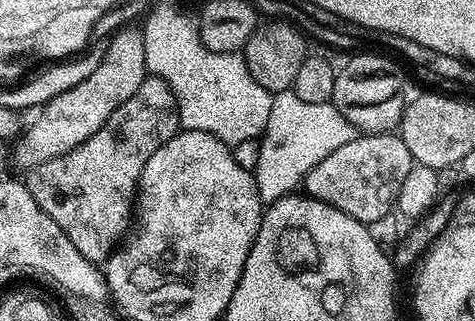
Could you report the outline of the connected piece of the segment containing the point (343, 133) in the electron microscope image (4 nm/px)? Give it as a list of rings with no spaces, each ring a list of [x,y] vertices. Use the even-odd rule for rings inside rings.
[[[305,101],[293,104],[293,140],[281,134],[281,126],[266,125],[260,137],[260,160],[254,178],[262,203],[272,204],[296,191],[304,181],[304,176],[321,160],[332,156],[341,147],[352,145],[359,136],[358,127],[346,118],[341,108],[332,101]],[[291,152],[291,154],[287,154]]]

